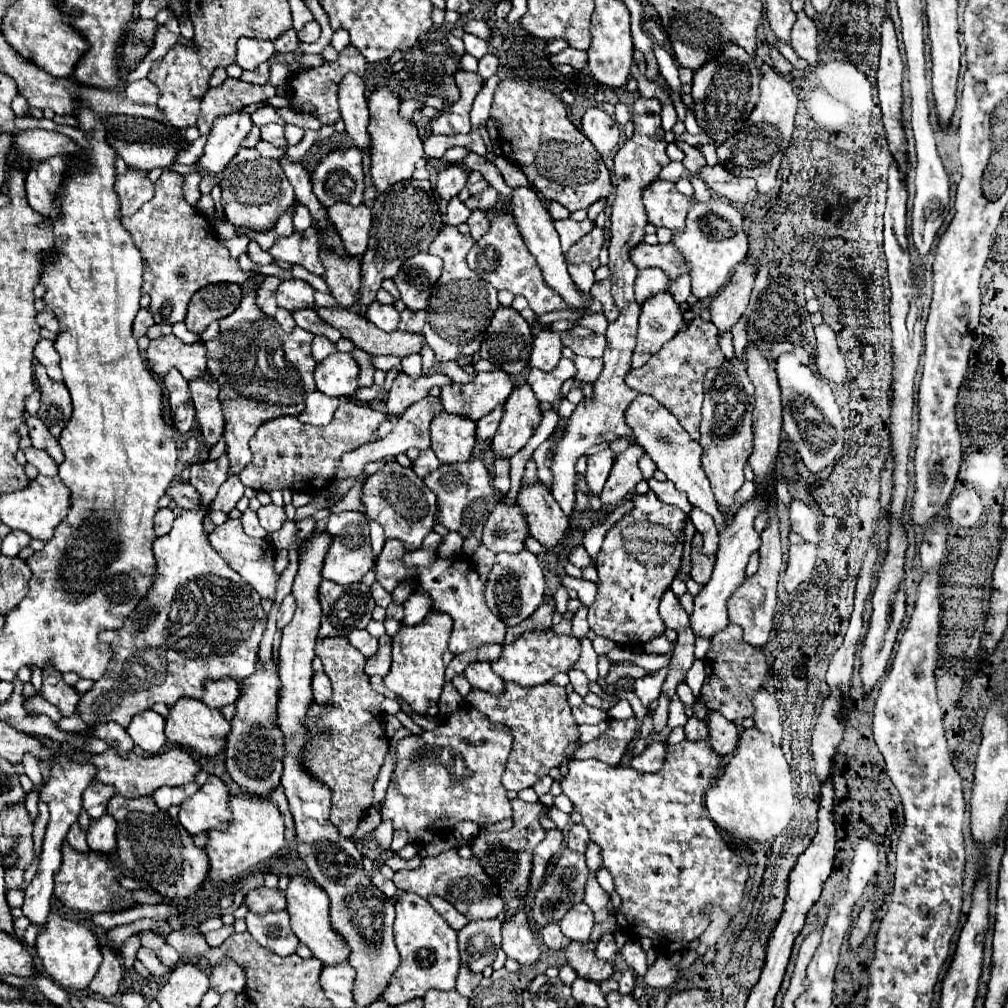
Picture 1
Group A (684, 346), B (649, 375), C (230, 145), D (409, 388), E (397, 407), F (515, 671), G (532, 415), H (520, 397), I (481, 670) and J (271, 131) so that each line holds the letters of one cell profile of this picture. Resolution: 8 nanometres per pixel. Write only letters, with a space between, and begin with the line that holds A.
A B
C
D E
F
G H
I
J

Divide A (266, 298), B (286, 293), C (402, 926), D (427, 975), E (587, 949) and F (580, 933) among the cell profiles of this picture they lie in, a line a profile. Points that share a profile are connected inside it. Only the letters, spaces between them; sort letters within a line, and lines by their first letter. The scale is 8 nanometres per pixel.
A
B
C D
E
F

